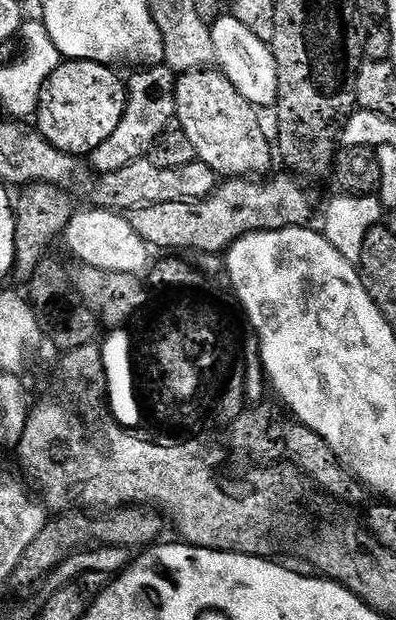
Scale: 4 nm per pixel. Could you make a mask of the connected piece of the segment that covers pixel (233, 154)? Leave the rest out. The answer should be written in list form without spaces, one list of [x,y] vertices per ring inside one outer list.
[[[221,69],[183,73],[177,79],[174,96],[177,125],[188,132],[188,140],[198,153],[197,161],[208,164],[219,176],[262,176],[274,158],[276,162],[271,139],[266,139],[266,130],[258,119],[259,111],[233,87]]]

